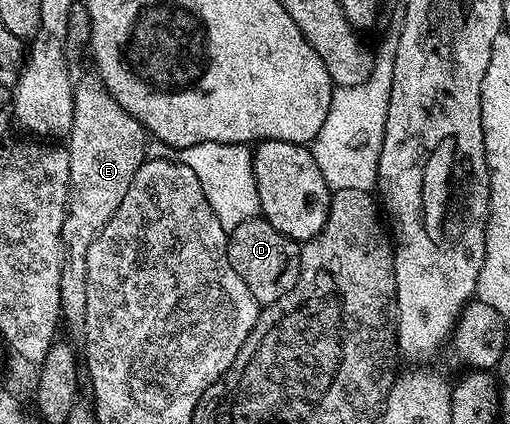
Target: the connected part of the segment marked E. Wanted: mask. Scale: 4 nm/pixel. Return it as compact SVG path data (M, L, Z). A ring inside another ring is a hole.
M96 75L77 80L73 89L74 120L68 135L69 200L65 205L61 231L61 319L71 331L84 333L87 322L87 250L103 226L115 214L123 194L147 159L144 140L147 133L141 123L101 85Z

